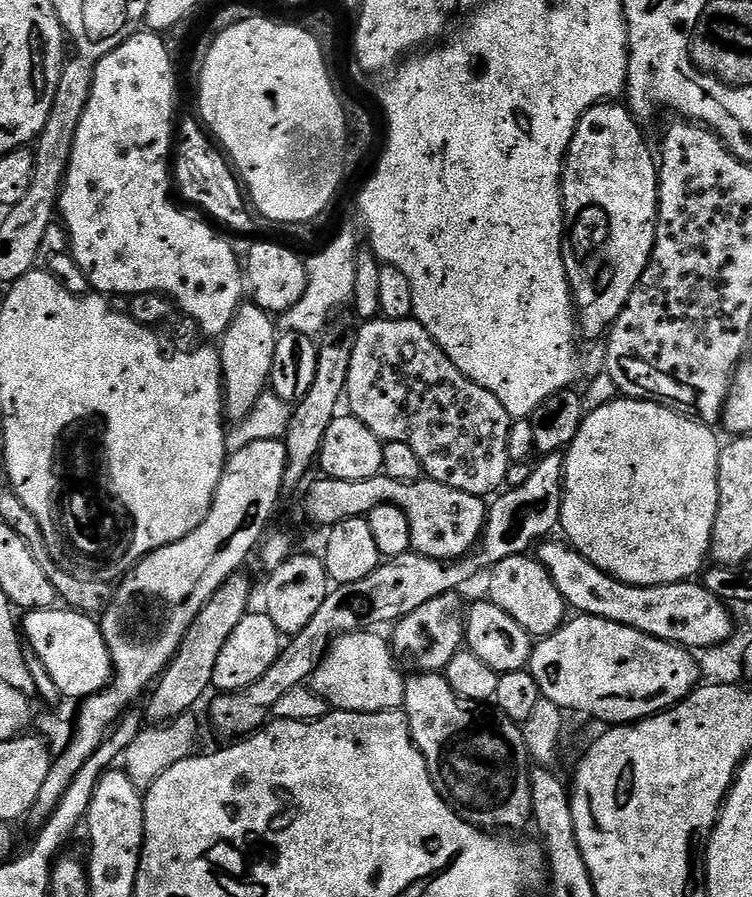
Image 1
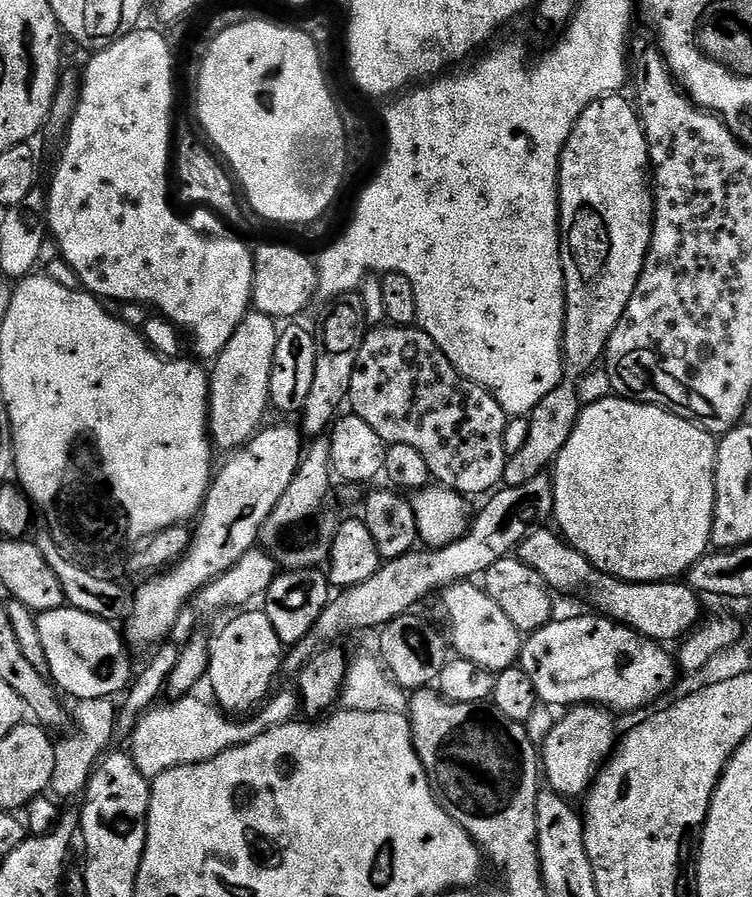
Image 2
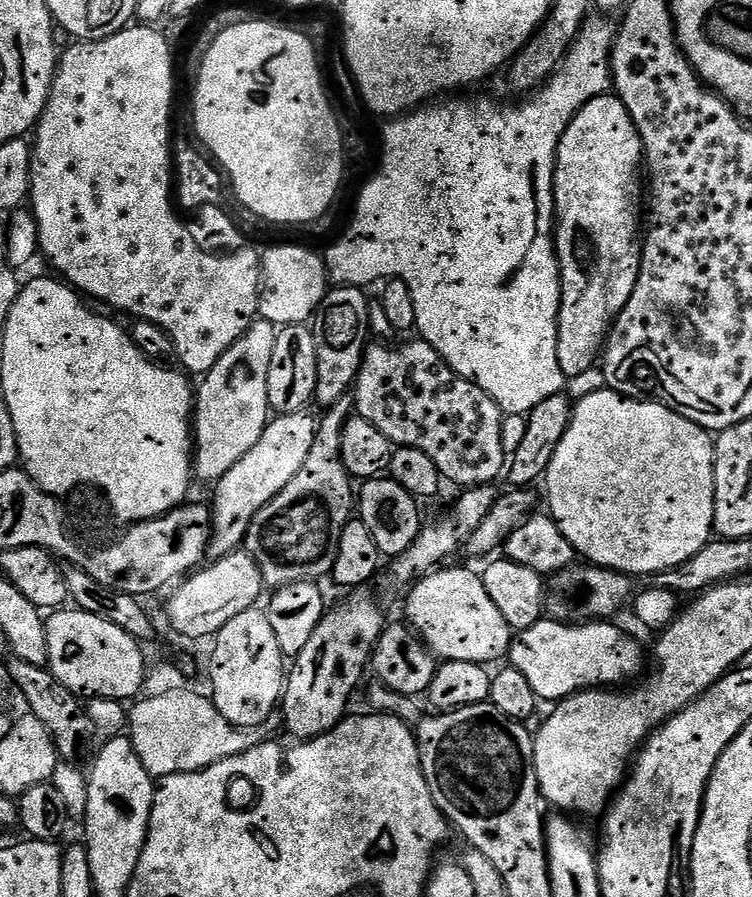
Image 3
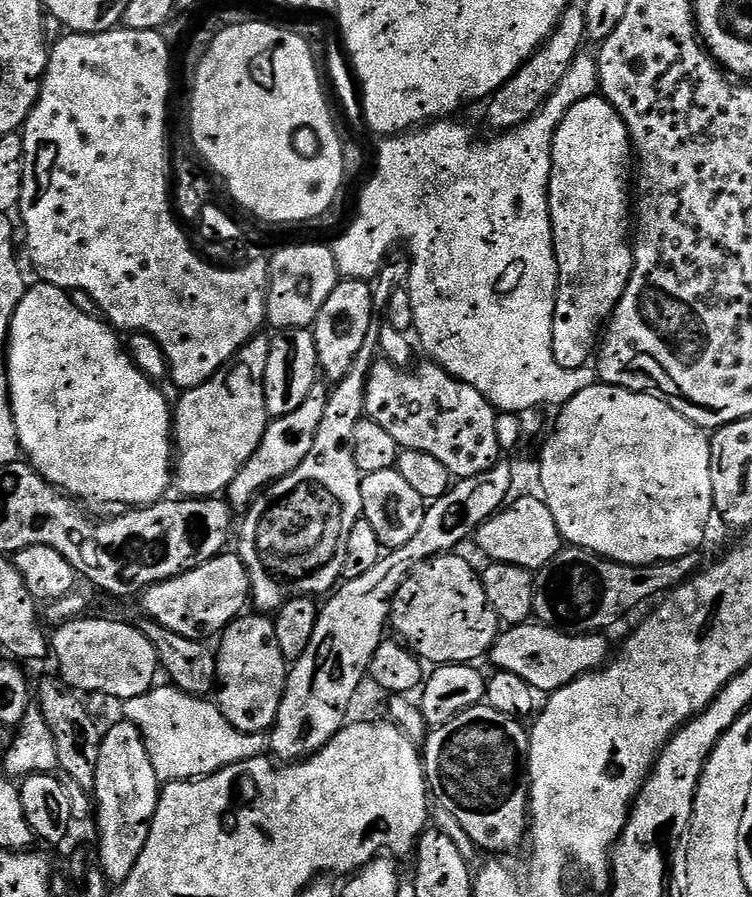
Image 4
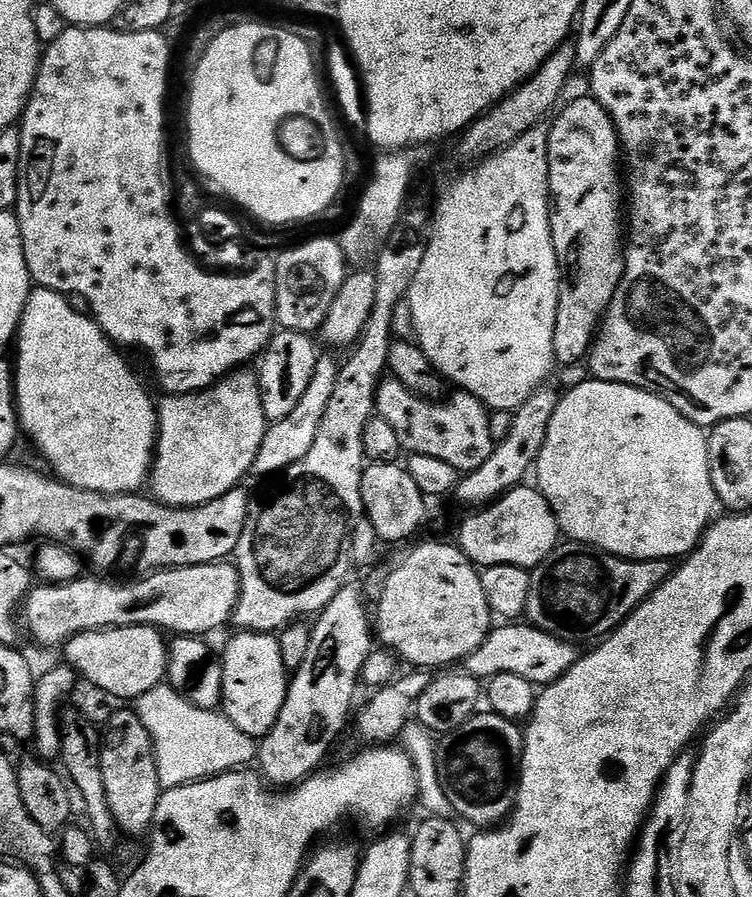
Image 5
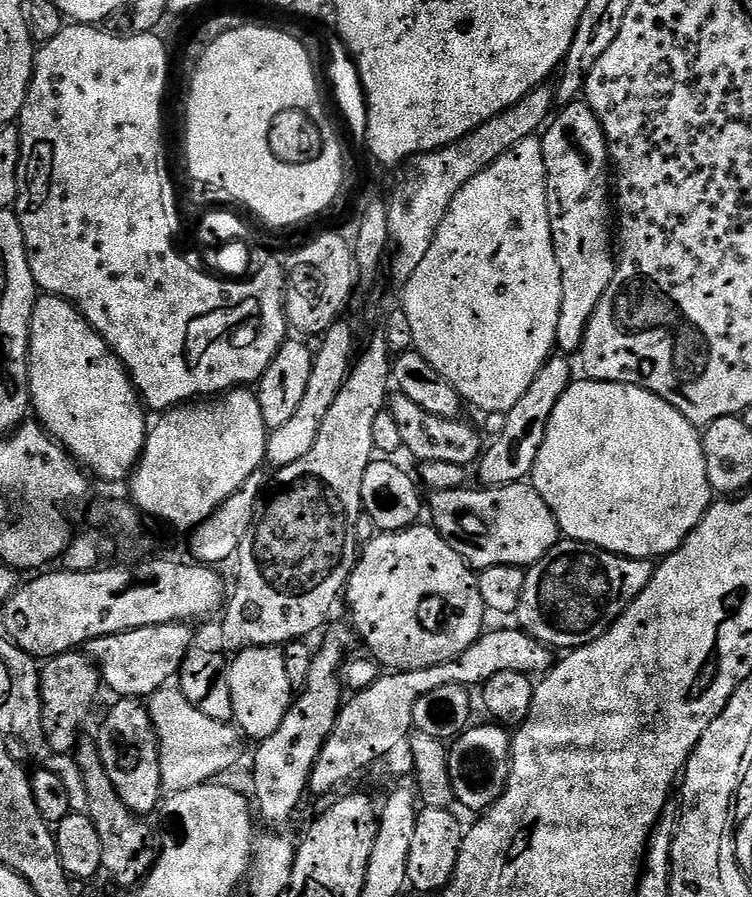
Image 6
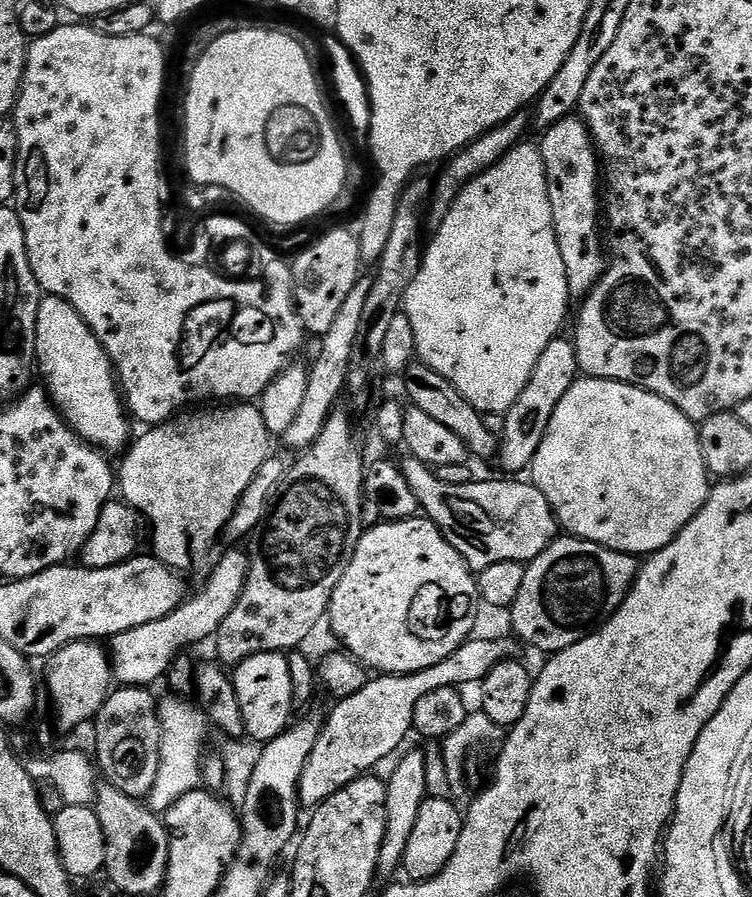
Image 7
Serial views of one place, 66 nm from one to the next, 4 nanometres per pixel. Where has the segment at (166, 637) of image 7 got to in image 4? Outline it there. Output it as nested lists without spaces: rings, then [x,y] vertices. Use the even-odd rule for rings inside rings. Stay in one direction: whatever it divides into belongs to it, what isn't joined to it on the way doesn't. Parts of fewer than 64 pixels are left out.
[[[91,614],[59,625],[51,633],[50,652],[54,660],[56,656],[56,664],[60,667],[58,669],[60,679],[65,680],[71,688],[81,694],[97,692],[100,696],[117,696],[117,701],[120,702],[138,698],[151,690],[157,683],[156,672],[158,673],[161,667],[155,646],[142,635],[135,623],[123,624],[120,620],[99,620]]]

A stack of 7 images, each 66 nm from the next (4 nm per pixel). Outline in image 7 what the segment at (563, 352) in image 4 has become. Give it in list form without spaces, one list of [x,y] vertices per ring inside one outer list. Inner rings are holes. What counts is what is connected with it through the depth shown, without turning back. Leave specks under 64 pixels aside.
[[[575,115],[567,116],[562,122],[554,122],[554,126],[543,129],[544,137],[538,140],[542,154],[542,162],[546,166],[550,206],[554,218],[554,234],[558,238],[558,250],[562,254],[562,266],[566,266],[568,290],[573,297],[583,298],[591,292],[592,287],[604,276],[606,267],[606,244],[600,241],[602,236],[602,164],[598,159],[592,134],[583,119]]]

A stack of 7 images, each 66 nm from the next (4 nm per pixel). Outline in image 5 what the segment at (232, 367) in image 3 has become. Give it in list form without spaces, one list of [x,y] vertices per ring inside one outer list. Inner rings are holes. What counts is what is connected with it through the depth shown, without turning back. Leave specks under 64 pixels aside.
[[[245,366],[242,368],[236,369],[234,372],[229,372],[228,375],[224,376],[221,380],[217,380],[216,383],[211,384],[209,388],[201,388],[199,392],[182,392],[179,394],[168,394],[165,395],[163,398],[165,399],[164,401],[161,402],[159,401],[158,404],[158,415],[160,418],[160,435],[157,436],[156,438],[156,455],[152,461],[152,475],[150,477],[150,489],[152,488],[151,495],[155,497],[155,499],[159,500],[160,503],[162,504],[169,504],[172,508],[196,508],[199,506],[199,504],[209,504],[210,502],[214,502],[214,498],[218,498],[222,494],[226,494],[227,492],[230,491],[230,489],[237,487],[241,483],[240,480],[243,478],[244,475],[249,475],[249,473],[252,472],[252,464],[256,459],[258,458],[258,450],[262,446],[262,438],[264,435],[268,433],[268,426],[269,426],[269,421],[266,418],[266,414],[262,410],[262,390],[260,389],[260,377],[257,375],[255,371],[251,372],[251,367]]]

